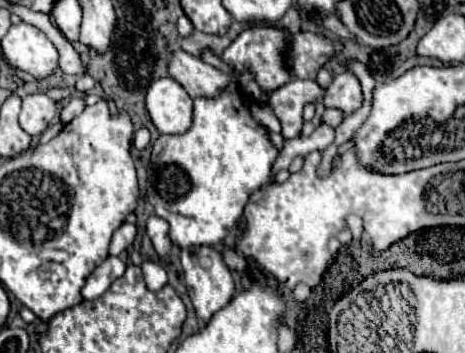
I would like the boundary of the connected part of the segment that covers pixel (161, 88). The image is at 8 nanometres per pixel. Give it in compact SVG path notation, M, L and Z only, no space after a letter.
M157 78L147 90L147 112L161 134L181 134L191 126L193 102L173 78Z

